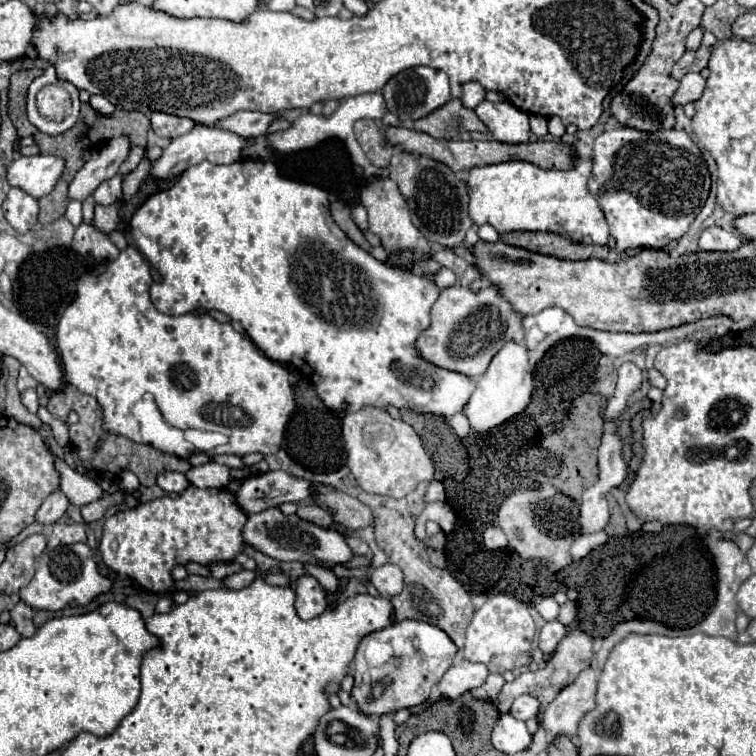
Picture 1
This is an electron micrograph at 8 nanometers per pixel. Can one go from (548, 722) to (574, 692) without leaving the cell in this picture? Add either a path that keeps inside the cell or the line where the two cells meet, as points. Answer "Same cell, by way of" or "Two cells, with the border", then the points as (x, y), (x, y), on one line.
Same cell, by way of (559, 723)

